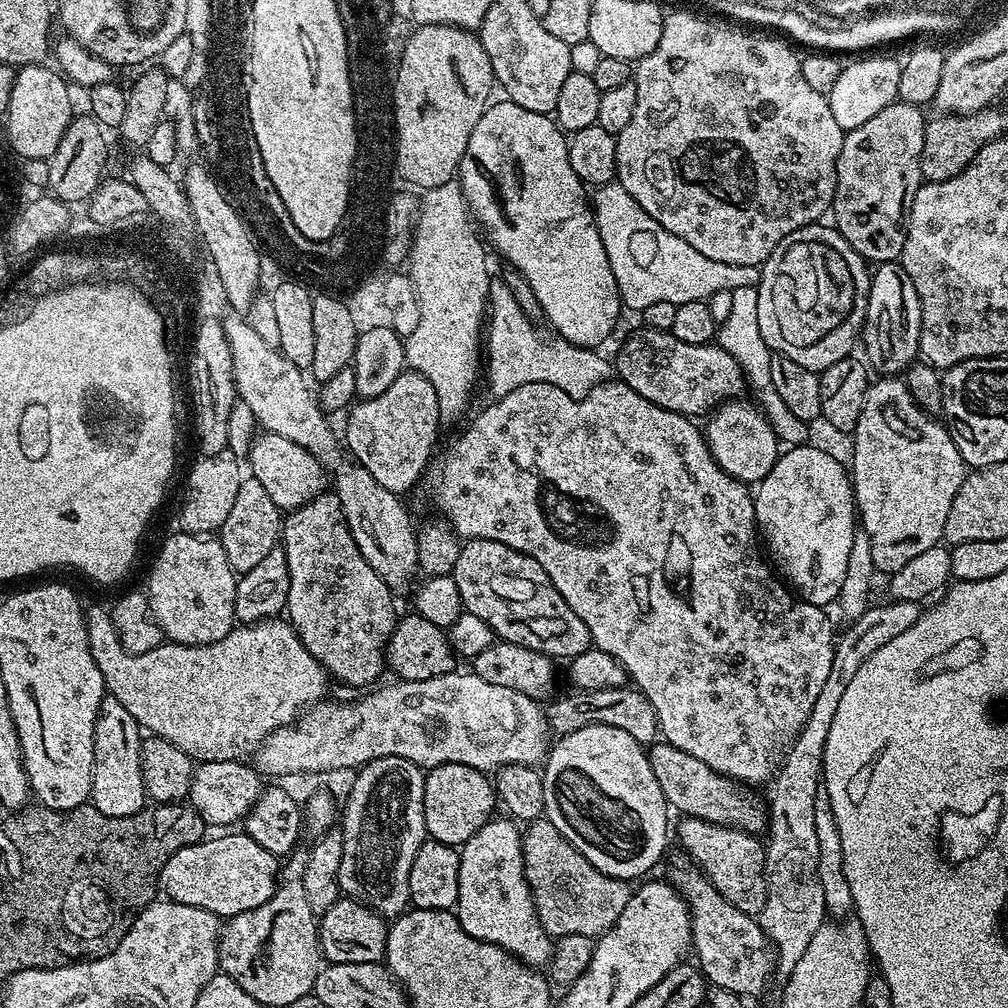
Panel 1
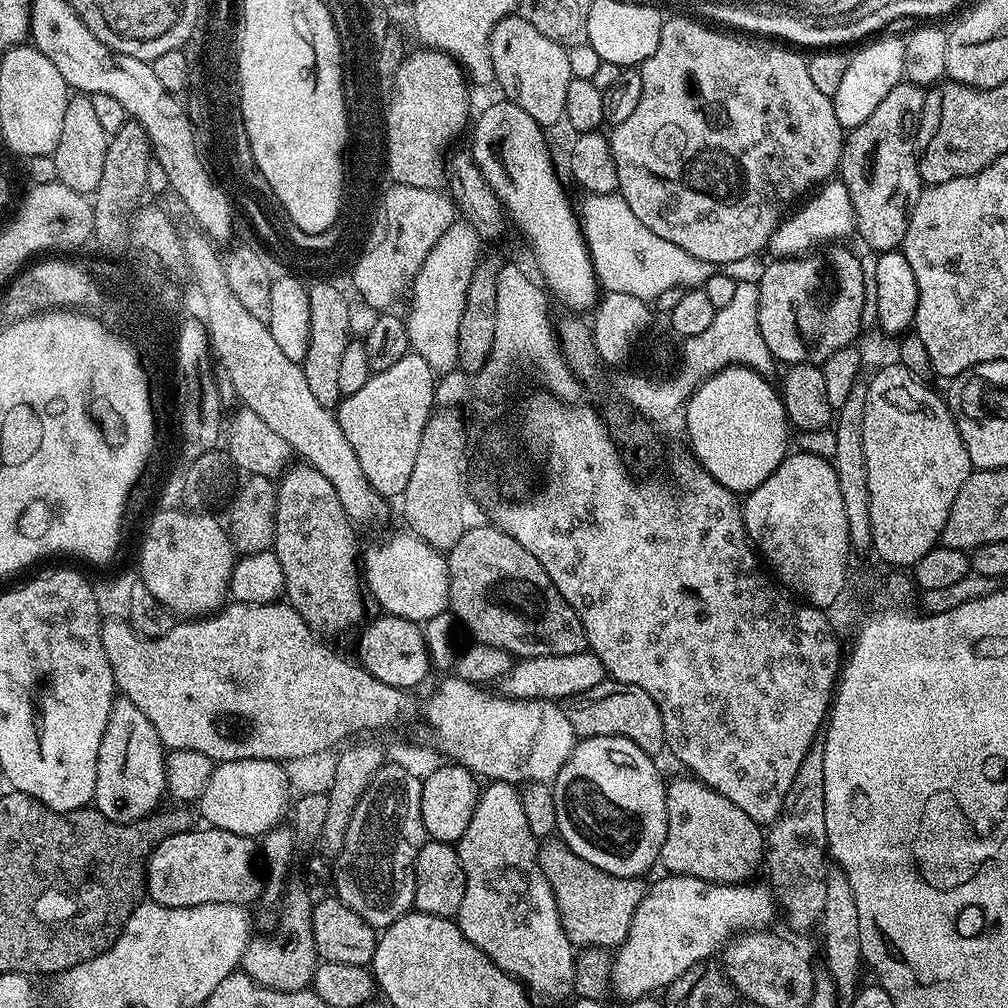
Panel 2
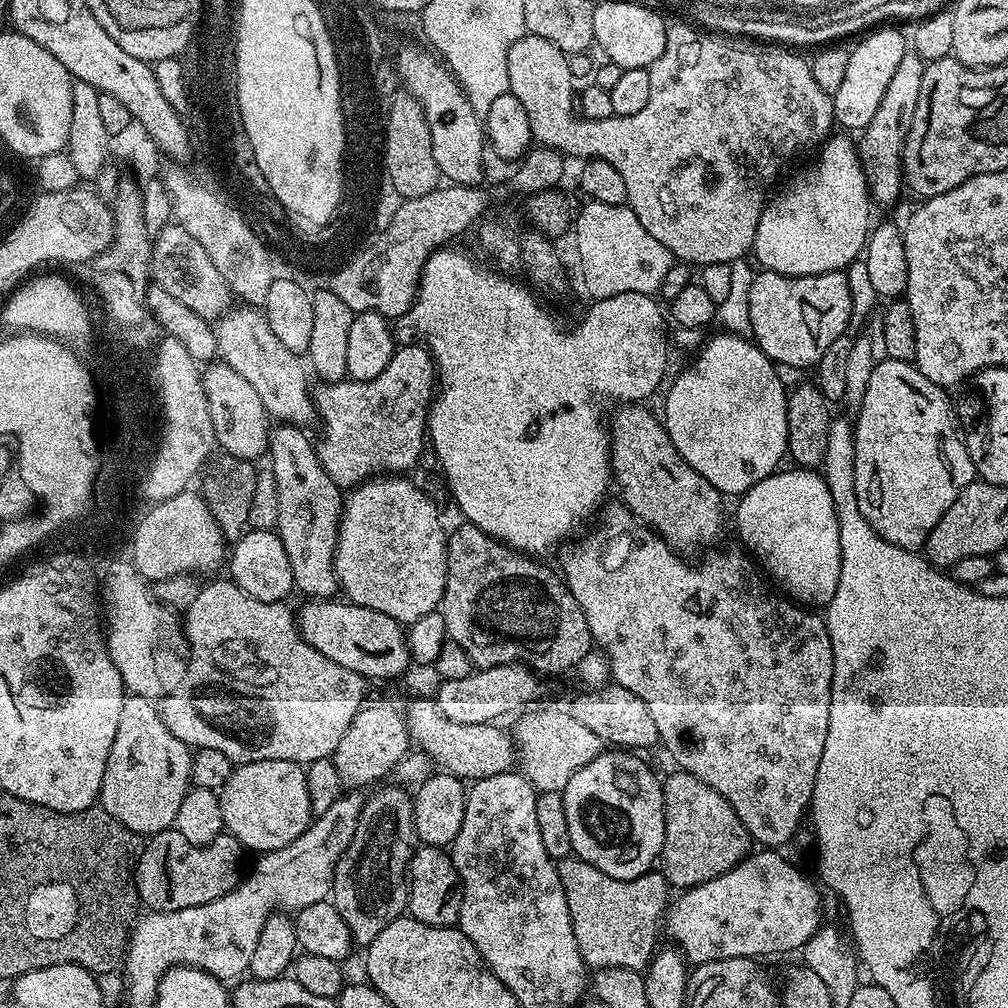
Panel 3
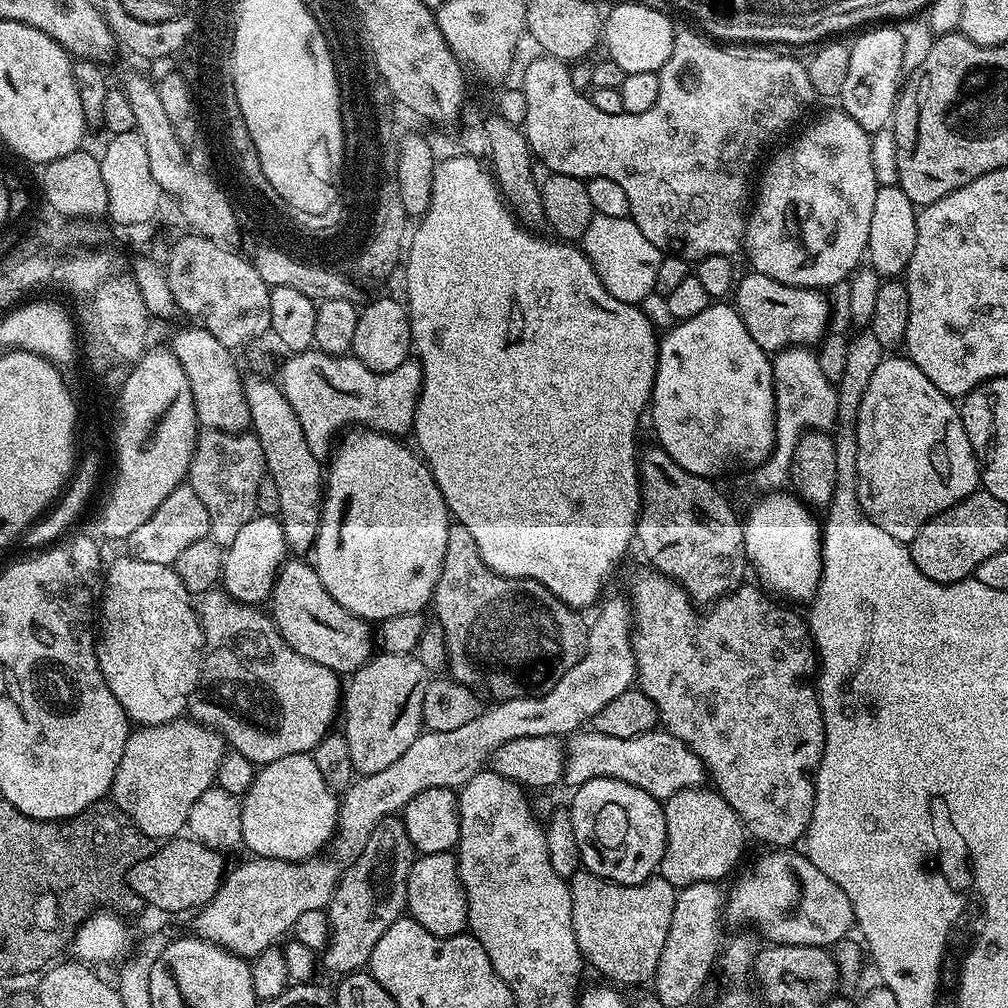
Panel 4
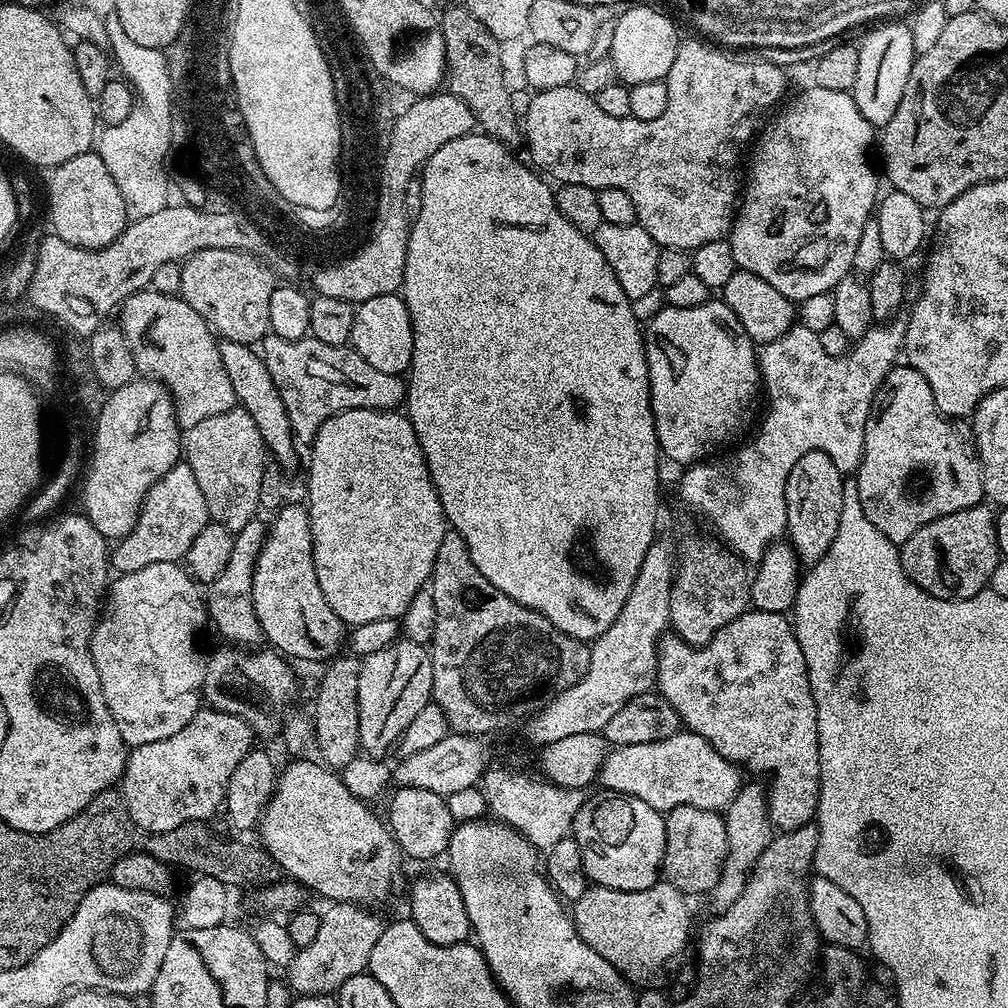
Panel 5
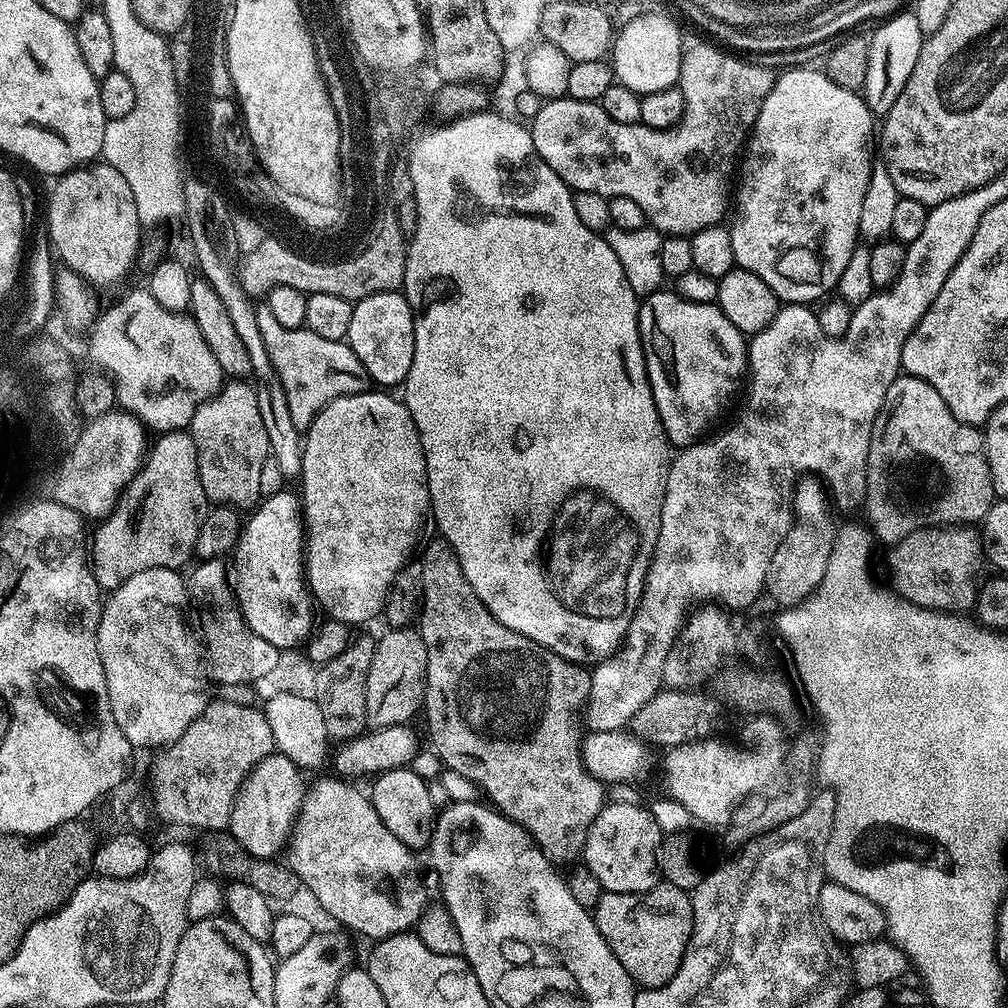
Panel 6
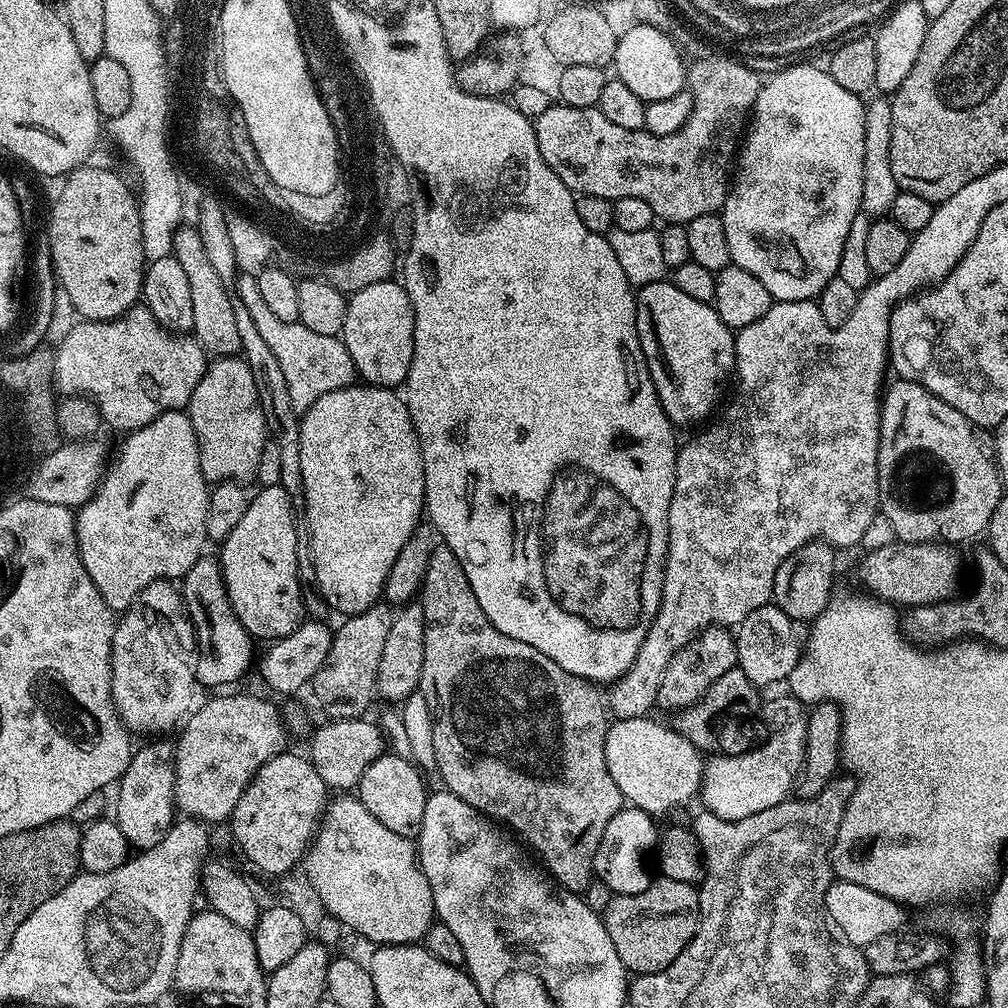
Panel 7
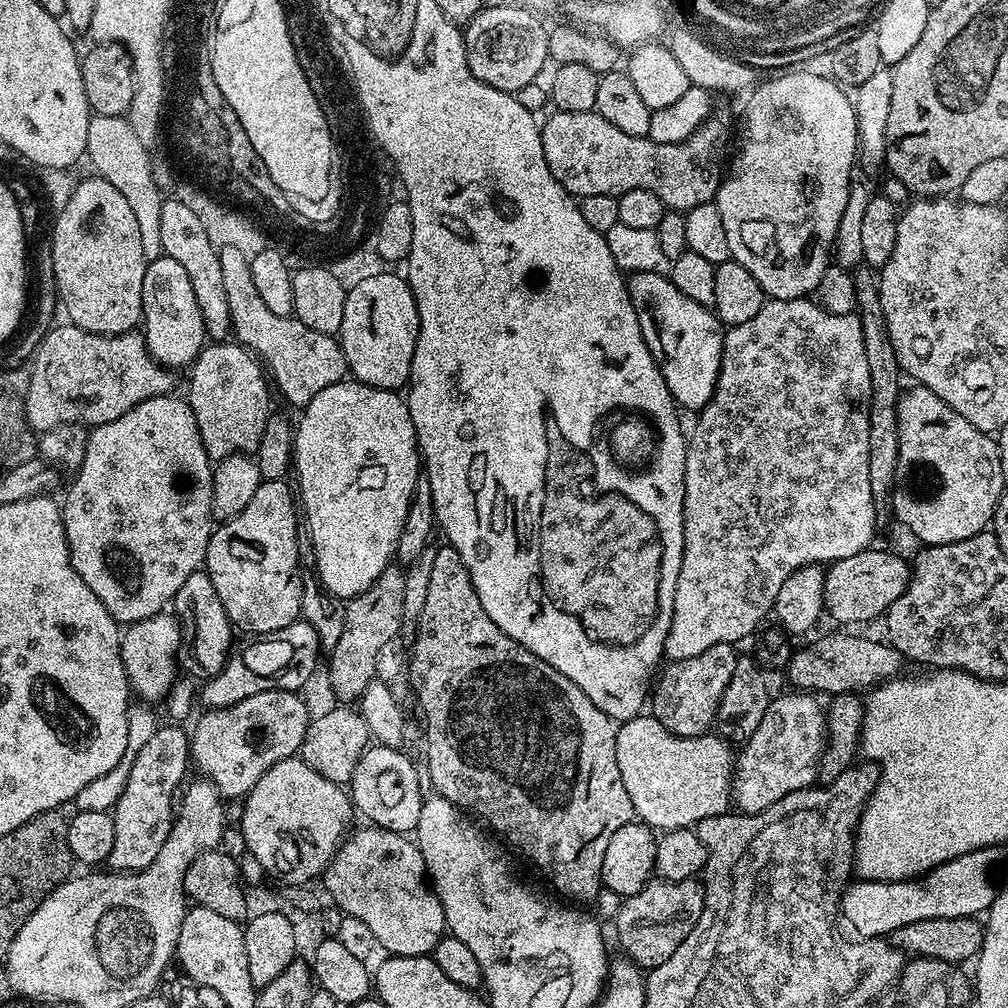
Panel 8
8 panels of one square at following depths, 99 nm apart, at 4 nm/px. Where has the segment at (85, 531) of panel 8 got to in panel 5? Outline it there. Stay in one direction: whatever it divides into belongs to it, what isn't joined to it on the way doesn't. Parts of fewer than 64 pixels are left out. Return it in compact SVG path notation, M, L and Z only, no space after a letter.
M186 462L176 463L146 494L138 522L111 549L110 564L117 573L141 570L151 563L180 562L190 550L194 538L209 524L206 498L194 479L194 470Z

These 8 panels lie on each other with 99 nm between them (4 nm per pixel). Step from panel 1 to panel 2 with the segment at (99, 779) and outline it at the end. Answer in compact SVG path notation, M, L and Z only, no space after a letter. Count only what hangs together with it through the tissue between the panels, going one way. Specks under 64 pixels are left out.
M117 695L102 734L102 746L98 746L95 808L107 820L119 824L132 824L153 815L161 807L160 799L165 799L168 787L165 759L166 749L146 714L125 696Z

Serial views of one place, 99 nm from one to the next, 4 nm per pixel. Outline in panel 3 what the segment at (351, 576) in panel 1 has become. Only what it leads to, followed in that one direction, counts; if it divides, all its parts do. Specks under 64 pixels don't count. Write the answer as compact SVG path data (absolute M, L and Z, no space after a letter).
M283 422L277 423L271 429L268 437L267 455L272 456L272 464L270 470L274 474L274 482L278 482L278 522L275 526L275 531L280 537L282 546L286 550L286 558L290 558L290 574L292 575L292 582L297 593L301 592L301 597L304 598L332 598L337 595L338 581L336 579L336 535L340 529L340 513L342 511L342 489L340 489L335 482L330 478L330 474L326 474L326 470L322 466L322 462L316 453L316 444L313 441L308 441L308 436L303 427L295 424L286 424Z

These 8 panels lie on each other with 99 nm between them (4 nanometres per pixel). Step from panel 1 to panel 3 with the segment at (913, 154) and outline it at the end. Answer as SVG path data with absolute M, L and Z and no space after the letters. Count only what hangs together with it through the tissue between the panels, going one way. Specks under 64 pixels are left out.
M905 51L902 62L898 62L898 70L894 70L894 78L890 78L890 86L886 86L886 94L882 94L882 102L878 105L874 118L870 118L868 125L859 133L860 165L864 167L871 199L877 205L894 203L900 196L900 187L905 187L902 163L904 140L914 122L914 109L918 107L918 94L922 90L925 67L925 60L916 51Z

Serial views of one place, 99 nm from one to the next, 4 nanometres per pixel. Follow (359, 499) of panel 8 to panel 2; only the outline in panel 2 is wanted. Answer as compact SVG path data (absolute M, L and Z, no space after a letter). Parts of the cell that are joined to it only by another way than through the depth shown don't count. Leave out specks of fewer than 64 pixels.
M411 530L396 532L381 544L372 544L362 552L362 580L366 592L381 604L389 616L423 622L434 614L449 611L448 561L445 553L418 538Z

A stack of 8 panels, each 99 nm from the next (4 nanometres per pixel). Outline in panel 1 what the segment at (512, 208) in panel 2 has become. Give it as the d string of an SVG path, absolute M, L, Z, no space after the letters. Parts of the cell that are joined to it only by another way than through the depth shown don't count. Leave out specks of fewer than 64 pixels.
M507 98L501 99L501 101L501 104L489 103L487 110L484 111L478 122L478 126L474 126L474 134L470 134L470 142L466 146L466 154L462 158L458 173L464 202L469 213L474 217L475 223L482 229L487 243L491 247L493 244L496 247L497 254L505 260L503 263L507 267L517 268L526 278L526 282L534 290L534 298L537 299L543 318L548 319L556 327L554 329L555 335L565 339L568 343L576 344L578 347L595 349L615 330L616 319L619 318L620 312L622 313L622 301L618 290L618 282L614 278L614 270L610 270L610 262L606 258L606 246L602 246L602 238L598 234L596 218L592 214L592 206L589 197L586 195L586 185L580 181L578 174L574 174L574 166L570 166L570 158L568 157L568 141L565 133L551 115L534 110L522 110L522 106L518 106Z

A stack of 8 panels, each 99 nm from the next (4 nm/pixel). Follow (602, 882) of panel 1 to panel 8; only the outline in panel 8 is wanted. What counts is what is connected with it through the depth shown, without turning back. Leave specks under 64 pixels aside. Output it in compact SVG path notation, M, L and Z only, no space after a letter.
M693 878L682 882L653 879L645 884L642 890L638 890L638 894L627 897L623 901L621 909L618 910L614 927L616 927L616 936L620 939L621 946L624 947L623 955L635 964L639 964L644 970L662 966L662 962L666 962L666 958L670 958L670 954L674 954L674 950L678 950L678 946L682 946L682 942L686 942L686 934L690 934L690 930L694 930L698 918L702 918L703 909L704 886L699 879Z

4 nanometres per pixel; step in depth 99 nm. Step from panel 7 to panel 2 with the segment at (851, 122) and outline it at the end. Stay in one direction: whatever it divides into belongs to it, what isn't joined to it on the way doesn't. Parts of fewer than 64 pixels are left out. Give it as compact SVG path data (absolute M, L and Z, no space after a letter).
M839 178L827 181L815 195L805 199L795 211L782 219L778 227L772 231L770 248L776 251L777 257L795 258L819 249L821 246L843 241L840 240L843 236L853 235L856 226L850 194L846 190L844 181Z

